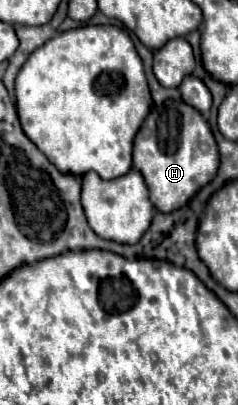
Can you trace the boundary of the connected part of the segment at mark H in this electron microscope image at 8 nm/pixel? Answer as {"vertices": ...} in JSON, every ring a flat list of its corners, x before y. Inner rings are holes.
{"vertices":[[167,100,159,106,155,106,149,112,149,116,145,118,145,122,139,128,135,142,133,142,133,168,137,168,143,174,145,186,149,188,149,198,159,212,171,212,171,210,187,204,201,186,205,186,209,180,213,180,217,166,219,166,219,152,217,152,217,144,215,144,209,124,197,110,193,110,193,106,189,106,181,100,179,102]]}

